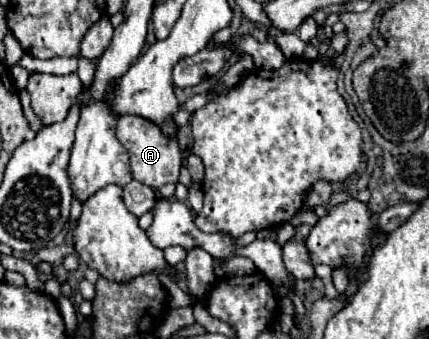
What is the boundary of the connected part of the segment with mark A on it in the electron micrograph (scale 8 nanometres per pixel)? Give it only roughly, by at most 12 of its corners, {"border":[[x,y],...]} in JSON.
{"border":[[122,115],[116,137],[132,175],[154,191],[178,183],[176,135]]}

